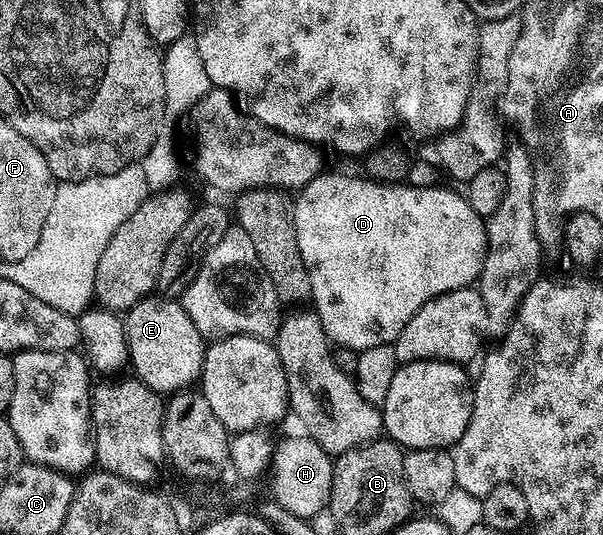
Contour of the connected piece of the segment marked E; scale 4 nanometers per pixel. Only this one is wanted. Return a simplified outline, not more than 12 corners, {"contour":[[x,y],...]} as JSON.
{"contour":[[178,300],[124,312],[132,374],[152,391],[200,380],[207,343]]}

